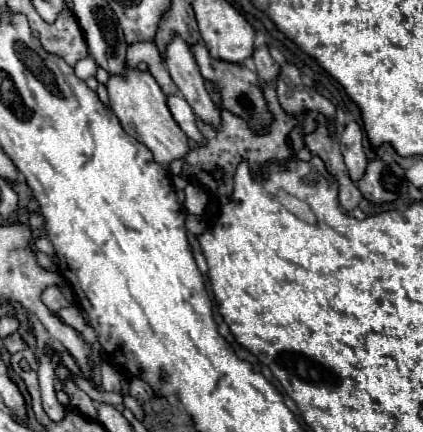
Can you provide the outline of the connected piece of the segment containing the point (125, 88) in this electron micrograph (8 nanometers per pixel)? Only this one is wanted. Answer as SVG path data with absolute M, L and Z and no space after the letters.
M127 69L123 75L109 77L107 83L109 91L109 105L111 111L117 115L123 131L143 143L151 153L153 161L167 167L175 159L185 159L191 151L187 135L177 127L177 121L173 119L169 107L167 107L167 95L161 91L157 81L151 77L151 73L143 73L139 69Z

